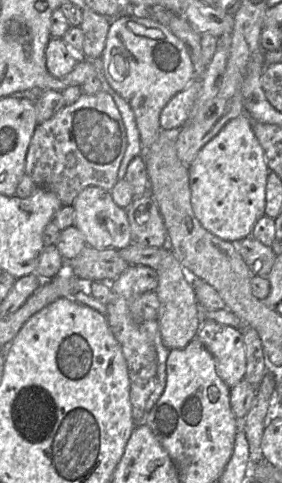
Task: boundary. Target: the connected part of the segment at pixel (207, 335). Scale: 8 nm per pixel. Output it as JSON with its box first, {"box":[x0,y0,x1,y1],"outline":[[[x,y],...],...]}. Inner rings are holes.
{"box":[197,320,246,388],"outline":[[[202,320],[197,338],[214,358],[219,377],[232,388],[244,379],[246,352],[240,329]]]}

